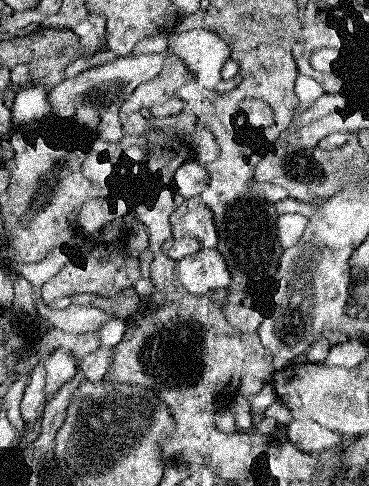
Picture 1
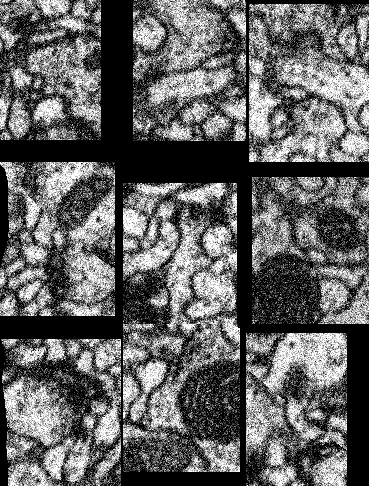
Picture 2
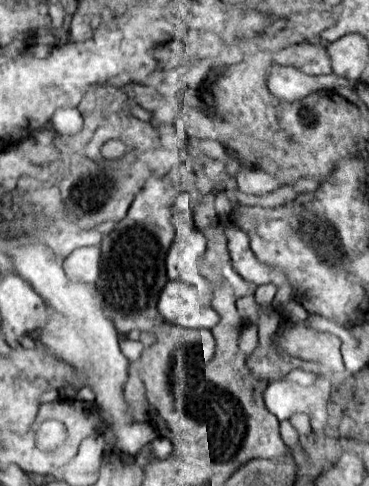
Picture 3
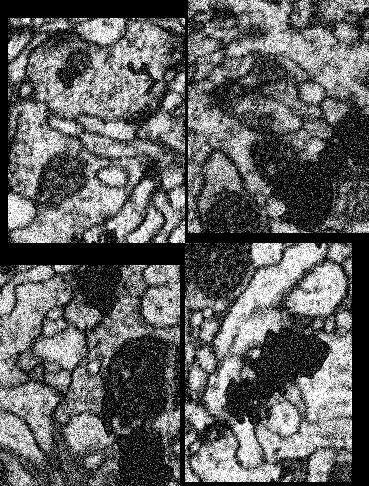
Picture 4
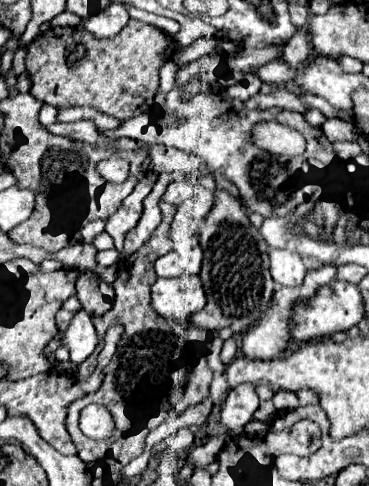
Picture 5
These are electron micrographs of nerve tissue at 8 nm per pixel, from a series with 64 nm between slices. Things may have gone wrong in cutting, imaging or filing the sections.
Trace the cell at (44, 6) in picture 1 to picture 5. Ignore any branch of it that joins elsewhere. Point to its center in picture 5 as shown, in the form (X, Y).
(82, 1)

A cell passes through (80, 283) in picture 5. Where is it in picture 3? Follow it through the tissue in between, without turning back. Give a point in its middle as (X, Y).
(268, 366)

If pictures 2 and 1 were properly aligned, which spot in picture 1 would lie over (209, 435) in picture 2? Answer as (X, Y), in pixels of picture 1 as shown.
(171, 389)

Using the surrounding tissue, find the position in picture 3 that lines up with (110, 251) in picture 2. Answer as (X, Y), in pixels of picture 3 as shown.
(296, 294)

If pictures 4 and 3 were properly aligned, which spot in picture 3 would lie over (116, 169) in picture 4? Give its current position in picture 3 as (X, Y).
(263, 219)

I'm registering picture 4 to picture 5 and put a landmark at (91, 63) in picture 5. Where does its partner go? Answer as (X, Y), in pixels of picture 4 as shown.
(95, 68)

